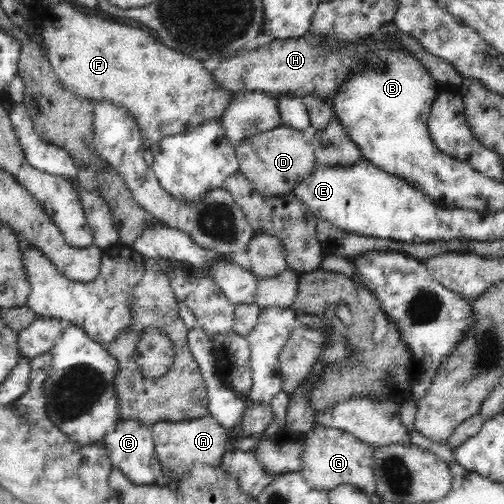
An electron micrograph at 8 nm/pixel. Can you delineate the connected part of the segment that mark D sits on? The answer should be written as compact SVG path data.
M284 124L248 137L235 146L235 155L240 172L252 182L252 188L264 197L281 197L292 193L295 186L317 165L315 150L304 139L303 131Z

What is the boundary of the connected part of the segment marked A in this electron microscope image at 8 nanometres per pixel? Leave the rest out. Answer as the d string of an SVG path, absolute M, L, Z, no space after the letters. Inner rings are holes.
M208 414L199 419L188 419L180 422L157 422L151 426L154 451L162 465L164 475L183 475L193 464L204 463L217 467L228 444L227 430Z

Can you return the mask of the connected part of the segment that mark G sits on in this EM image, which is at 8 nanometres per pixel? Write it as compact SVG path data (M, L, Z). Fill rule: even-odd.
M316 426L310 429L304 442L300 473L306 483L316 489L329 491L340 485L354 485L369 497L376 492L376 481L372 470L375 447L360 441L348 431L328 426Z

